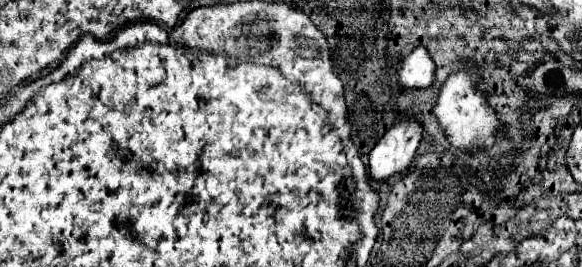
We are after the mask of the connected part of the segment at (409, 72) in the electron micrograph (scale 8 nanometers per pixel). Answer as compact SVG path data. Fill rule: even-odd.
M417 46L409 56L403 58L397 76L397 92L429 88L435 82L435 62L431 60L425 46Z

